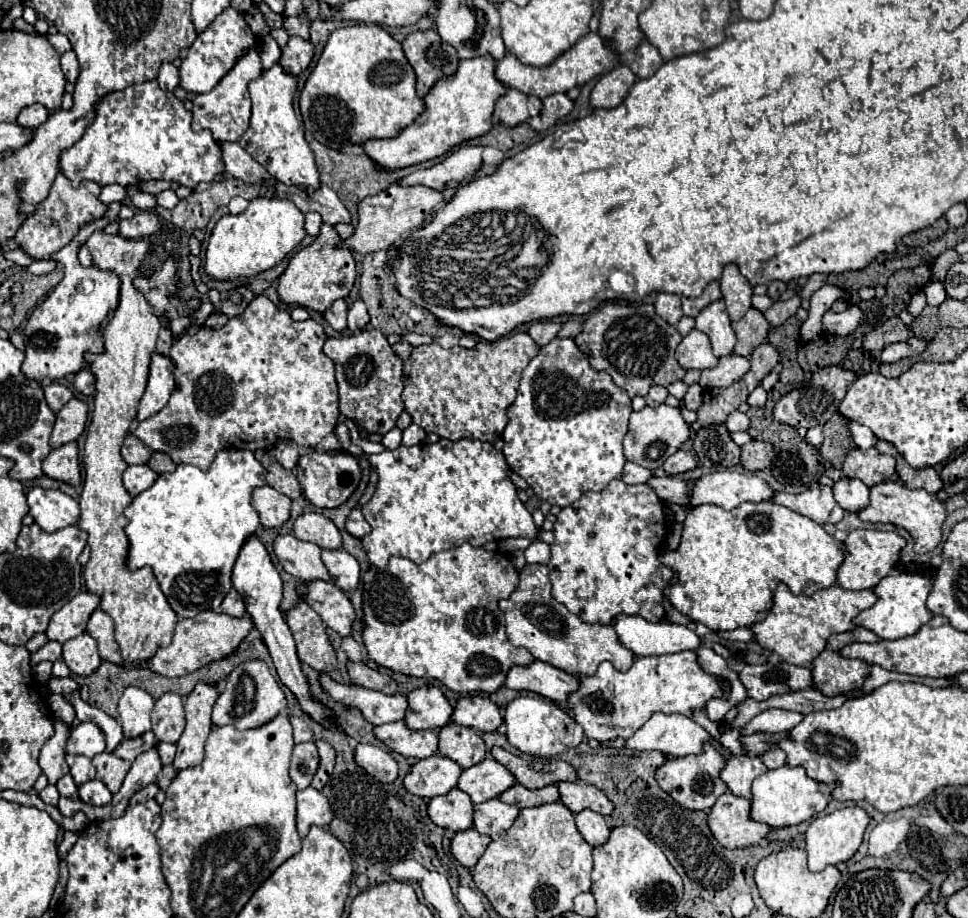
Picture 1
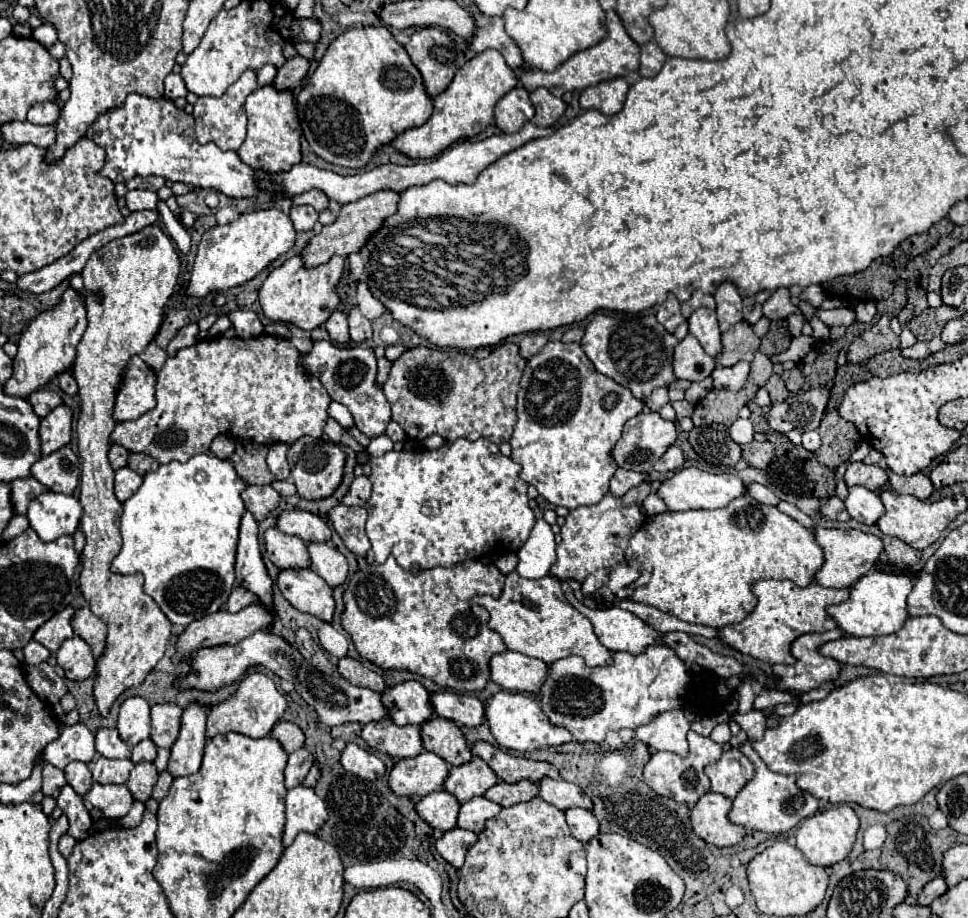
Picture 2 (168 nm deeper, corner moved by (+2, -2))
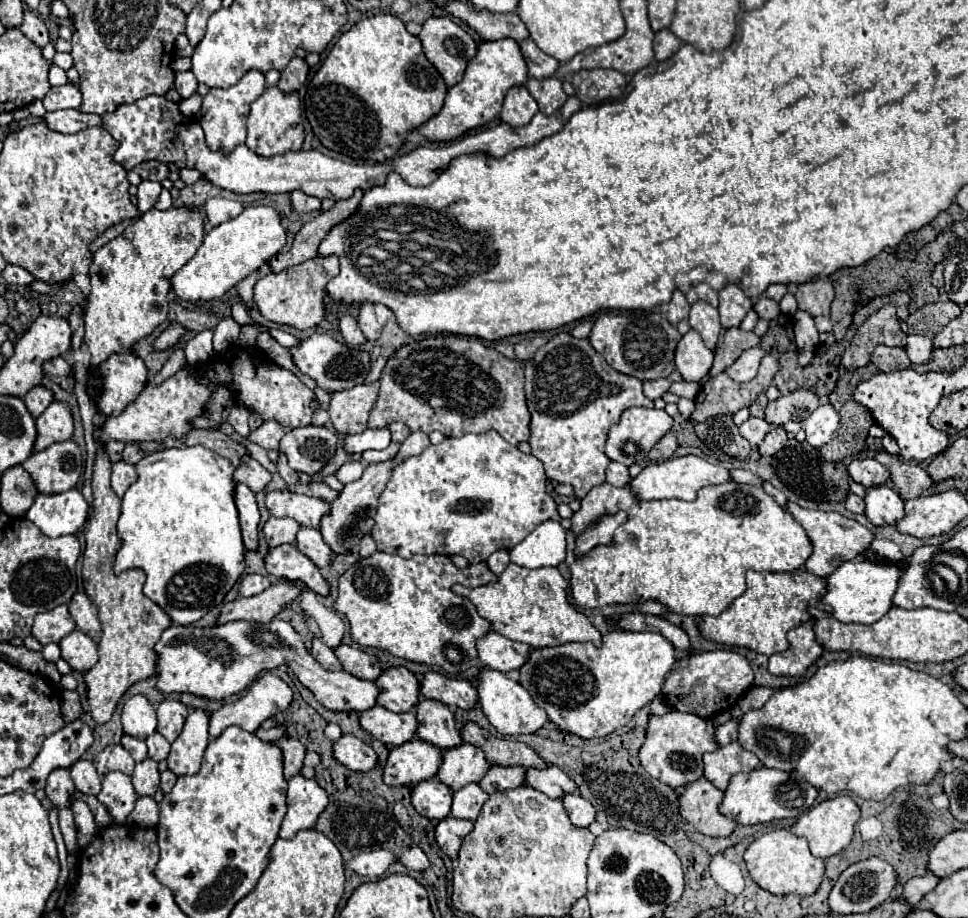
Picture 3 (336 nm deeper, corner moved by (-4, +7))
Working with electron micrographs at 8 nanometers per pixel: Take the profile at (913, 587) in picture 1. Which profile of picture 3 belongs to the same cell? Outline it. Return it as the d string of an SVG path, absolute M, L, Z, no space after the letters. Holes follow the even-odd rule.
M852 560L844 562L836 572L828 576L828 592L824 602L832 606L832 616L840 622L856 622L856 624L874 624L894 606L892 596L898 588L898 580L902 578L902 570L896 564L874 564L868 560Z

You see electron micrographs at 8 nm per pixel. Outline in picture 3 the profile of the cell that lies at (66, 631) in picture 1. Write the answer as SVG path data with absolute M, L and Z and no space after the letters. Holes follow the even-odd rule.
M62 604L46 614L36 616L32 626L32 636L42 644L50 644L50 642L60 642L72 630L76 630L76 624L68 612L68 606Z

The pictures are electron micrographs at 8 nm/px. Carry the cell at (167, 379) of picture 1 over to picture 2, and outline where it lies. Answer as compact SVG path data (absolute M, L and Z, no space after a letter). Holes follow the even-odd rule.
M136 355L122 371L122 381L116 391L114 419L132 421L156 405L154 397L156 373Z

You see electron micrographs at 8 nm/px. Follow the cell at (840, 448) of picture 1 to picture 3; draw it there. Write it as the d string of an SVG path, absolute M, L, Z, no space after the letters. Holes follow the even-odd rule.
M848 400L840 408L840 426L834 432L830 444L824 444L820 448L820 454L826 460L842 462L848 456L856 456L866 446L868 428L874 424L870 412L856 404L854 400Z

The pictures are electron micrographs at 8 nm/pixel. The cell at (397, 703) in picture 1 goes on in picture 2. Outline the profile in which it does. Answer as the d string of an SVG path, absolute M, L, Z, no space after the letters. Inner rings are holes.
M266 629L256 631L254 635L238 641L236 645L216 645L216 647L204 647L200 651L196 651L190 659L188 659L190 671L188 675L184 675L182 679L174 681L174 685L180 691L186 689L200 689L200 691L218 691L224 685L232 685L236 683L250 667L254 665L262 665L266 669L270 669L274 675L278 675L280 679L290 681L298 695L310 705L314 707L314 711L318 713L318 719L328 725L342 725L342 723L372 723L372 721L380 721L384 717L388 717L388 711L384 709L380 695L372 689L364 689L364 687L356 687L350 681L346 681L344 677L338 675L324 675L320 673L316 667L308 665L308 661L304 661L304 657L300 655L300 651L296 647L292 647L288 641L284 641L280 635L274 635Z

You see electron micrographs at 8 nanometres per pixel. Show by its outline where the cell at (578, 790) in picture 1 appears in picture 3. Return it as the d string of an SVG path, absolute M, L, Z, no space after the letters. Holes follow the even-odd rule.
M548 766L544 770L528 768L526 786L544 792L550 798L564 798L566 794L574 794L578 790L574 780L570 780L570 776L566 776L566 772L562 772L558 766Z

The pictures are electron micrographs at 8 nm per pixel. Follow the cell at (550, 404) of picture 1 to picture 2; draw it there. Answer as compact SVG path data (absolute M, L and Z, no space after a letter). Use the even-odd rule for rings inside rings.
M550 341L524 367L518 391L518 423L510 439L512 459L522 465L520 477L534 485L542 497L570 511L580 505L594 505L608 493L612 473L618 469L612 461L612 449L622 435L622 427L630 417L642 411L642 399L636 399L626 387L596 371L578 343Z

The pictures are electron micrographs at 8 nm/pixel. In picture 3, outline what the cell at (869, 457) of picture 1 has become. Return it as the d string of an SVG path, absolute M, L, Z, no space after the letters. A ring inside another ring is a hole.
M856 458L856 460L852 460L848 464L848 472L850 472L852 480L862 484L864 488L884 484L890 476L888 468L882 466L880 462L876 462L874 458Z

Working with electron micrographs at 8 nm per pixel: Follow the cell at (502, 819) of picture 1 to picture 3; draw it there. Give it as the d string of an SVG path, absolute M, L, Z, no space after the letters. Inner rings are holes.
M468 784L468 786L464 786L464 788L454 792L452 816L474 822L478 818L478 812L482 810L482 804L488 798L490 796L486 792L482 792L482 788L478 784Z

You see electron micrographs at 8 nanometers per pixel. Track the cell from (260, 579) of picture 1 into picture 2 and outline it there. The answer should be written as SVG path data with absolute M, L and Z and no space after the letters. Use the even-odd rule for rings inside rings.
M244 511L240 521L236 575L242 579L242 585L256 593L256 597L266 607L272 607L272 579L268 577L268 571L262 561L258 543L258 523L250 511Z

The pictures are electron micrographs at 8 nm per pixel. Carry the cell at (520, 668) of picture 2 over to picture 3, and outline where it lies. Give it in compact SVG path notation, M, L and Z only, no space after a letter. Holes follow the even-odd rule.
M488 632L486 636L482 636L476 642L478 648L478 658L484 666L500 670L500 672L510 672L510 670L518 670L524 662L526 656L530 656L532 648L524 642L514 642L508 640L506 636L498 634L498 632Z

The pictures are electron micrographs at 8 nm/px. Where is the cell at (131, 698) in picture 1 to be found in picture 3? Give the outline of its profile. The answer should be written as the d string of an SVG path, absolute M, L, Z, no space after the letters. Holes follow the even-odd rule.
M132 696L124 704L122 726L124 726L124 734L140 740L156 732L156 710L150 704L150 700L146 700L146 696Z

